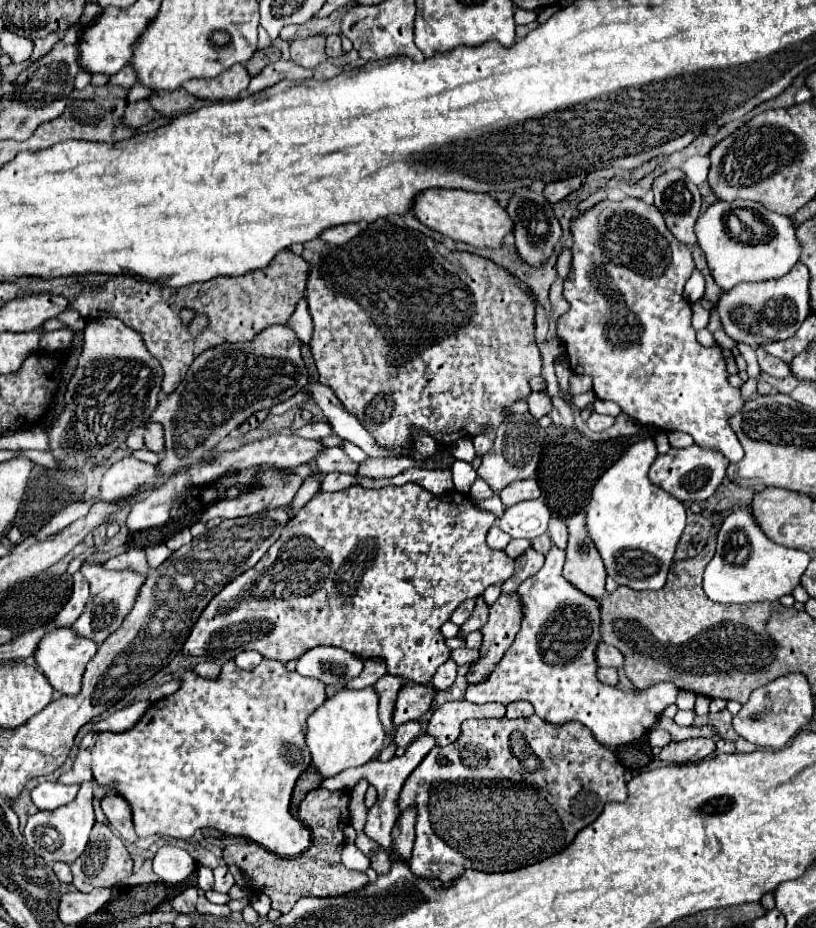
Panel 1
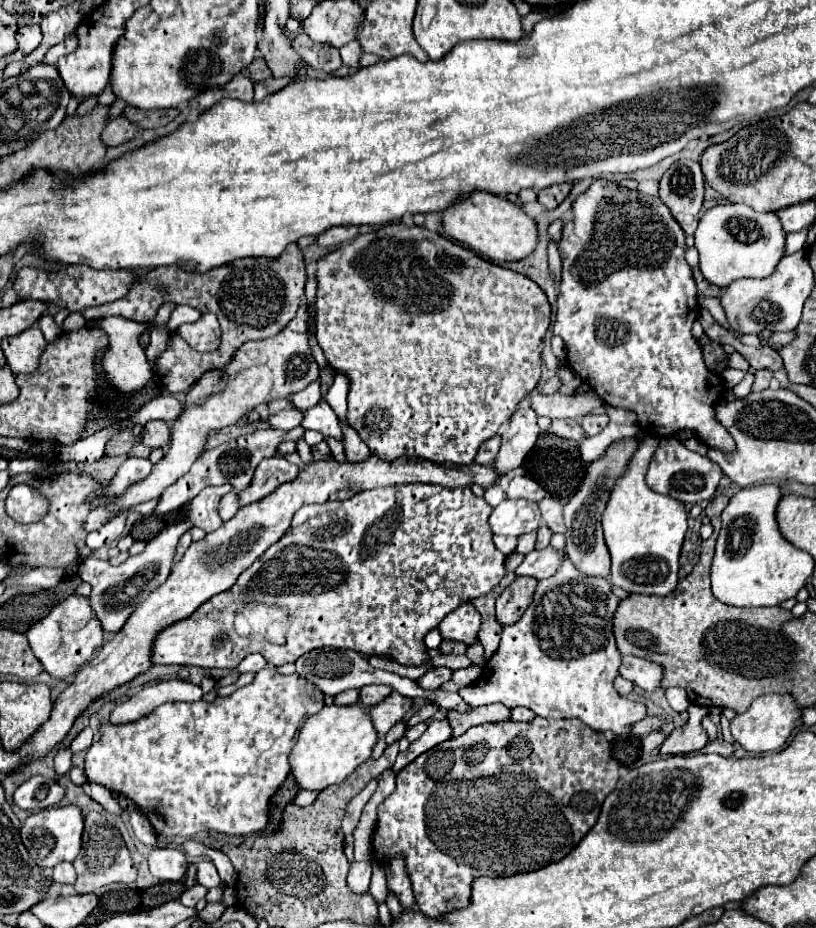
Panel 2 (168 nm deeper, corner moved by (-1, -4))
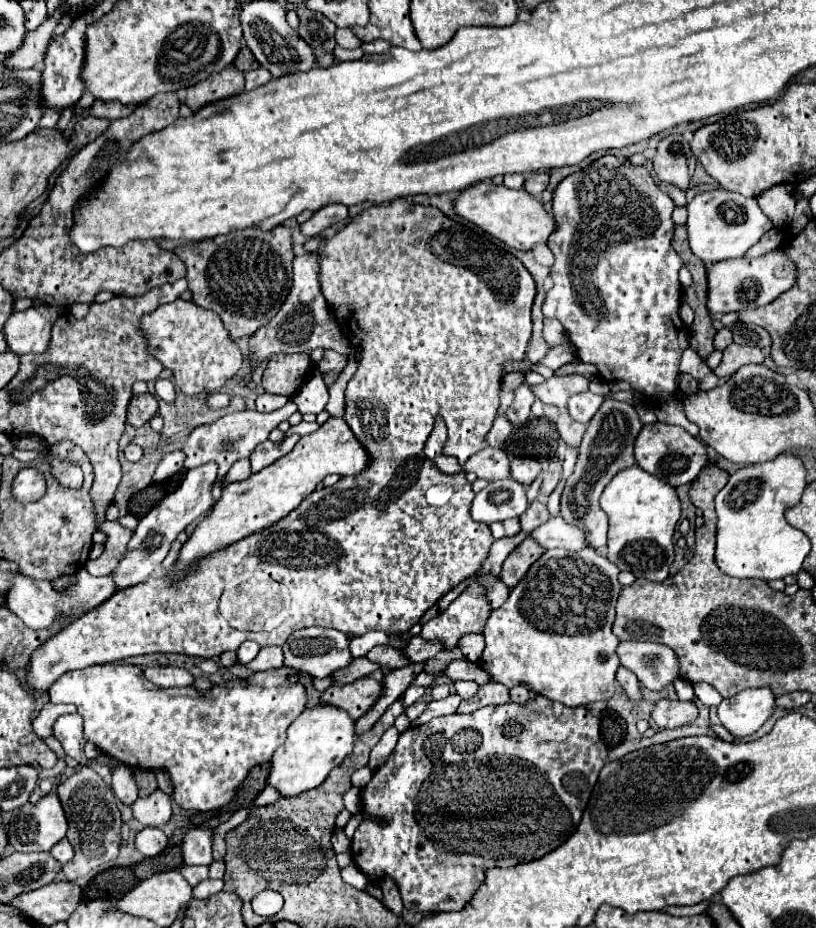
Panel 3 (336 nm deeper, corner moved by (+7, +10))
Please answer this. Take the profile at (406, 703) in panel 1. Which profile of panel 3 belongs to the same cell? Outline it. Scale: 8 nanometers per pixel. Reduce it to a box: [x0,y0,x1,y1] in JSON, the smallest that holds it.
[322,677,384,721]

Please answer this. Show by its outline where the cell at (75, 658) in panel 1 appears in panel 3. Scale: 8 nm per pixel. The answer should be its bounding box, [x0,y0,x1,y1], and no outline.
[6,569,114,629]

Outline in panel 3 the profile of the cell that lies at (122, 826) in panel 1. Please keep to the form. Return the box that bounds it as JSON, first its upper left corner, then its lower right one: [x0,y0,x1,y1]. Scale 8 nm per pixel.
[54,713,84,763]

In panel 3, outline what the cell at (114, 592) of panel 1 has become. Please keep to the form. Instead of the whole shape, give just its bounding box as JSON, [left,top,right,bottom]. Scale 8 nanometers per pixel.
[110,465,218,591]

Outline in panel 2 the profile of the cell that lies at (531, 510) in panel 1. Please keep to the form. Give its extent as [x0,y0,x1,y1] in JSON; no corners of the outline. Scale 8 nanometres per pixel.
[488,499,542,537]

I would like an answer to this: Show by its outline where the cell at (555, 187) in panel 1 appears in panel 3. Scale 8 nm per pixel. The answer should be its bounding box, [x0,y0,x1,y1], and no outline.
[524,171,550,197]

